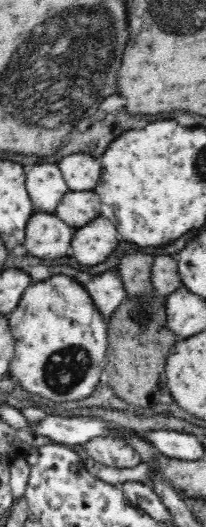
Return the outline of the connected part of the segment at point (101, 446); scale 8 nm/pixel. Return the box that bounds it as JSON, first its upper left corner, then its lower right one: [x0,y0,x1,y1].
[84,436,141,469]

